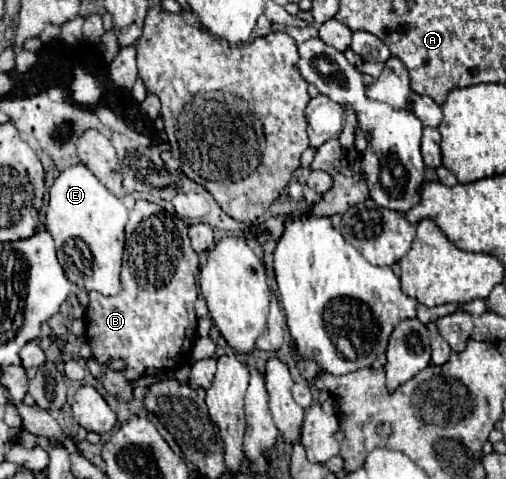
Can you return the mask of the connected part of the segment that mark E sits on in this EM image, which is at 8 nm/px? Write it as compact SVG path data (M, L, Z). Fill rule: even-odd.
M82 163L64 169L50 187L46 229L52 233L60 265L80 289L116 295L120 291L120 267L124 253L124 225L128 209Z

